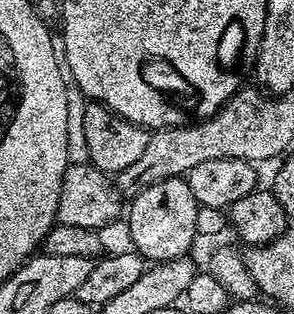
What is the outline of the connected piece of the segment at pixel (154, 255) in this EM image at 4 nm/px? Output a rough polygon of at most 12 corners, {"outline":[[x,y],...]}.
{"outline":[[182,177],[144,185],[127,204],[132,247],[182,259],[198,207]]}

